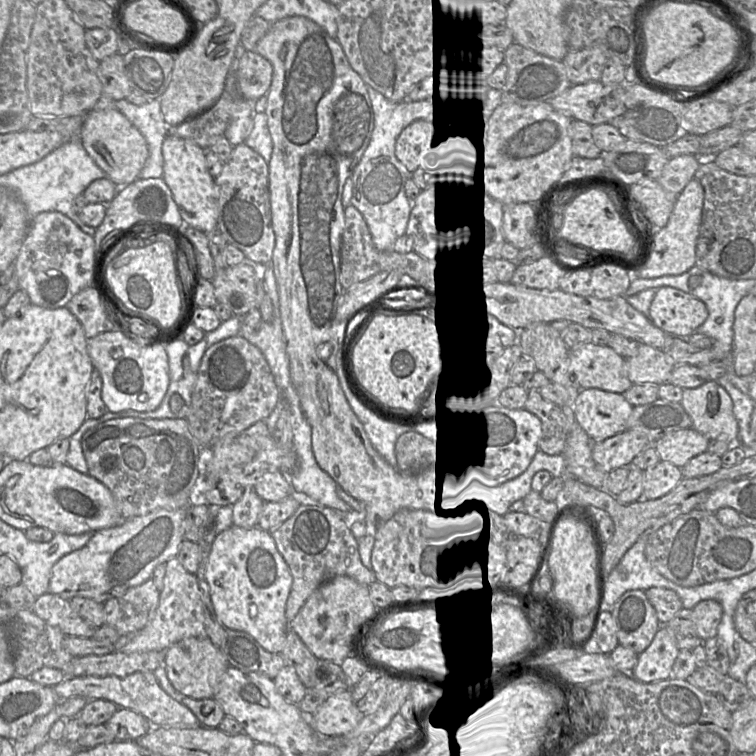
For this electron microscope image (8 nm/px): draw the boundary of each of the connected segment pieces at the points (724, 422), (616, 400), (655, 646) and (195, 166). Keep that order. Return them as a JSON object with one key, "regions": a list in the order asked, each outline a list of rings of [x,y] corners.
{"regions":[[[[716,381],[683,389],[681,405],[692,420],[692,427],[709,440],[738,442],[738,423],[728,392]]],[[[595,388],[580,389],[573,403],[576,422],[593,443],[627,430],[633,407],[622,394]]],[[[661,626],[652,643],[638,655],[632,676],[643,683],[669,679],[679,651],[674,633],[667,626]]],[[[167,135],[162,144],[163,179],[169,187],[182,219],[205,233],[217,228],[219,205],[214,178],[206,167],[206,152],[191,140]]]]}

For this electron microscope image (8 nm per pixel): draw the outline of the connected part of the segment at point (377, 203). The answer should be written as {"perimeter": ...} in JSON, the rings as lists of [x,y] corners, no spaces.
{"perimeter":[[[367,86],[367,90],[375,125],[370,144],[351,176],[354,183],[351,204],[363,215],[375,247],[379,251],[394,251],[395,241],[406,234],[413,208],[413,203],[406,195],[406,182],[412,173],[396,157],[396,140],[413,122],[429,121],[439,126],[437,104],[417,104],[408,100],[394,103],[370,86]]]}

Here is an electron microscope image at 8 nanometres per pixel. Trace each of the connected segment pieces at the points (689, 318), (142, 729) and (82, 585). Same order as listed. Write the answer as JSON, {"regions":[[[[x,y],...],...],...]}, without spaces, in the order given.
{"regions":[[[[671,286],[655,292],[649,309],[652,323],[674,337],[687,339],[708,317],[706,304],[689,293]]],[[[121,707],[104,725],[114,734],[116,740],[134,741],[153,727],[142,715]]],[[[186,508],[159,509],[122,521],[117,526],[96,531],[84,547],[66,554],[53,566],[48,593],[58,595],[68,601],[74,597],[82,597],[104,604],[108,599],[120,596],[127,590],[144,583],[152,578],[156,566],[177,557],[180,544],[184,540],[183,522],[185,516]]]]}

